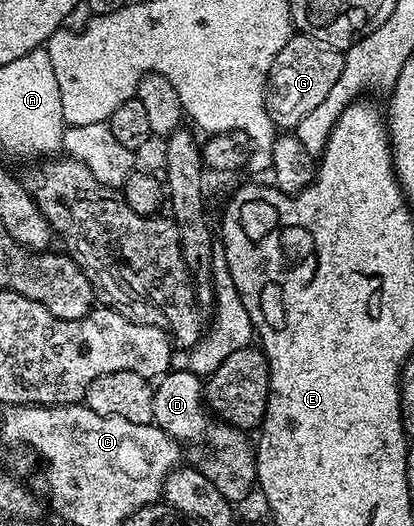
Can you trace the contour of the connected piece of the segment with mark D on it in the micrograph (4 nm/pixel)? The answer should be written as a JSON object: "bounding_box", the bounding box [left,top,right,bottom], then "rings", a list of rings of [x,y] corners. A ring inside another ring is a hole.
{"bounding_box":[152,370,257,504],"rings":[[[172,370],[155,383],[152,412],[154,423],[180,444],[200,444],[206,448],[206,458],[200,471],[216,486],[231,504],[244,501],[257,483],[253,445],[241,429],[219,422],[206,408],[201,377],[188,371]]]}

